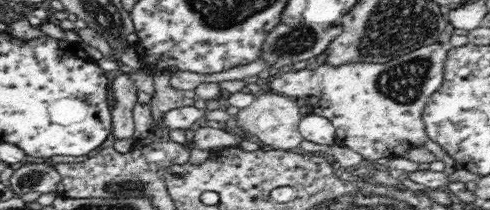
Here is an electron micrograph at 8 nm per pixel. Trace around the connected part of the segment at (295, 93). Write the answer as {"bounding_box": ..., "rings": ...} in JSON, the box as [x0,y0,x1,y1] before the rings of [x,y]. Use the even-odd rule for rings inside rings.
{"bounding_box":[268,44,446,160],"rings":[[[440,44],[426,45],[382,64],[346,62],[340,65],[323,64],[314,70],[289,71],[275,80],[268,81],[274,91],[286,97],[295,97],[301,104],[312,107],[311,113],[325,117],[337,133],[338,144],[360,153],[364,160],[382,157],[401,157],[409,149],[427,140],[422,112],[430,95],[442,83],[442,66],[446,50]]]}

